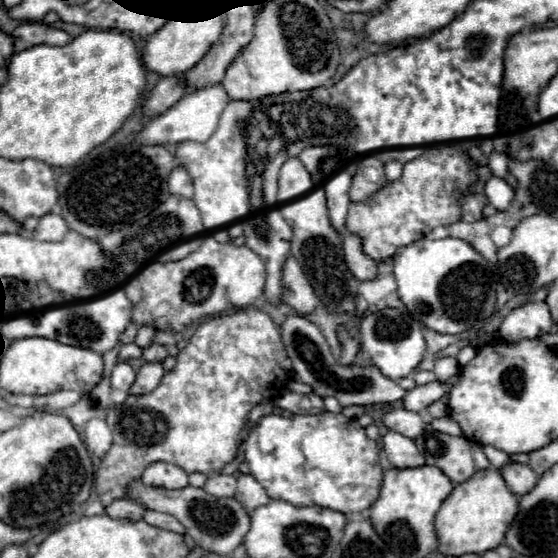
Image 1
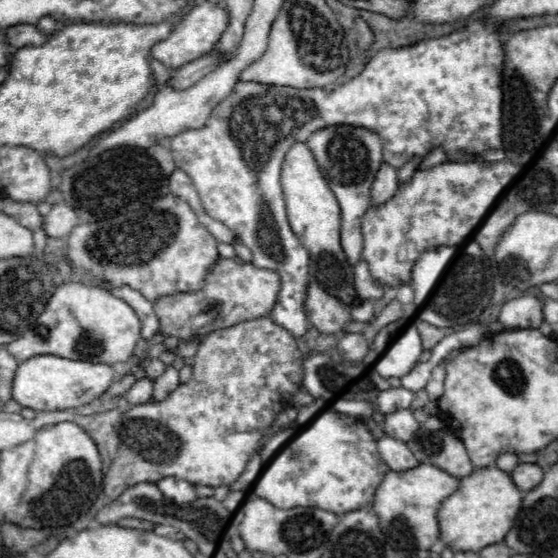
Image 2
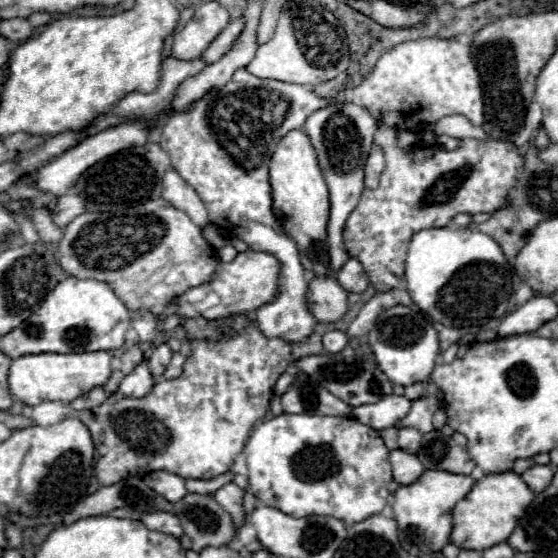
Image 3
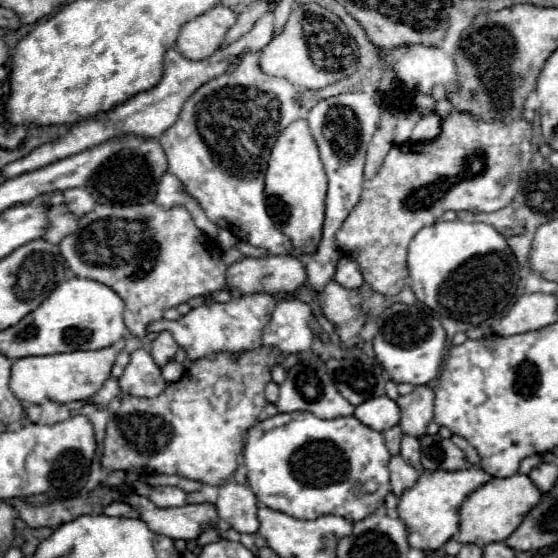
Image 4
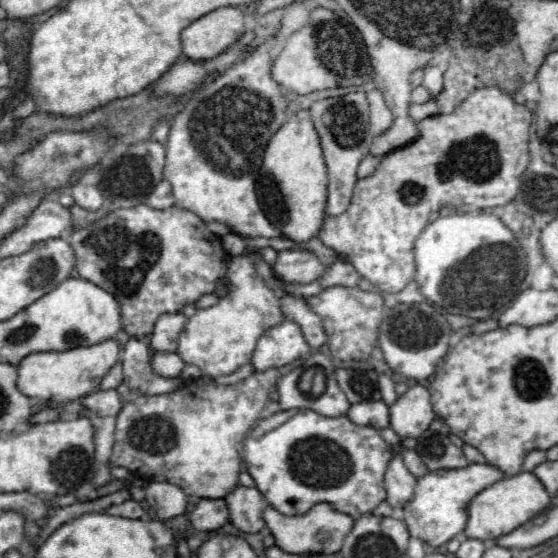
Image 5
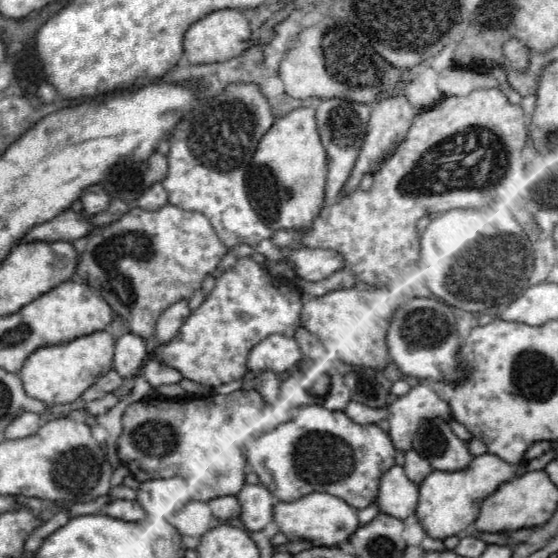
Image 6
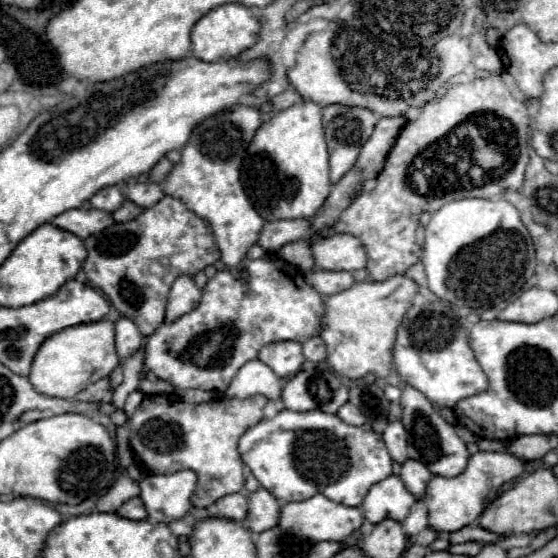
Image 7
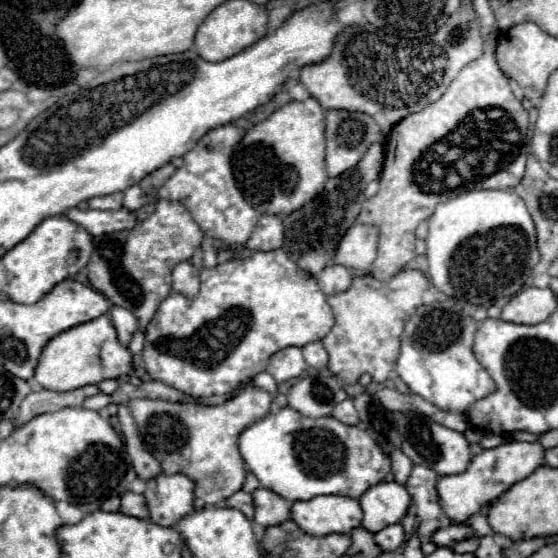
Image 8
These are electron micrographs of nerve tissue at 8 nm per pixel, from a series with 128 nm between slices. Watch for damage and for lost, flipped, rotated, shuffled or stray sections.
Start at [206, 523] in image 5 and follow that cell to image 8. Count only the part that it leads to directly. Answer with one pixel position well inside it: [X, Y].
[241, 500]

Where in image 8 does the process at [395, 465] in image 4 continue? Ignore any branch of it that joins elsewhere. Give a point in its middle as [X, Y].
[384, 505]

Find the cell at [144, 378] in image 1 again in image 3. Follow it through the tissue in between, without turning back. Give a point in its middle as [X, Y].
[160, 360]

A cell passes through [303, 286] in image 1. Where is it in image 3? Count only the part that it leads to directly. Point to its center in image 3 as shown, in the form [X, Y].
[329, 302]

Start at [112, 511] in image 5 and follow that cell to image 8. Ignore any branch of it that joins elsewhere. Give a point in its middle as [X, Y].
[132, 504]

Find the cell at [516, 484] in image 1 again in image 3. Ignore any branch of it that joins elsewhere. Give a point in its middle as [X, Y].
[538, 478]

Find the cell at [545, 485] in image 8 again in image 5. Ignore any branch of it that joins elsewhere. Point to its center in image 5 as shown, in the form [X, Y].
[498, 510]

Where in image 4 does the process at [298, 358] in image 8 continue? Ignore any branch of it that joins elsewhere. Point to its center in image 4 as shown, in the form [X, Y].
[287, 331]

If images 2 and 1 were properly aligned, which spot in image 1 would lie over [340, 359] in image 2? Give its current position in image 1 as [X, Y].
[328, 346]

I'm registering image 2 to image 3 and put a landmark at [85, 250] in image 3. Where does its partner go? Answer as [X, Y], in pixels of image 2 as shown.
[88, 252]

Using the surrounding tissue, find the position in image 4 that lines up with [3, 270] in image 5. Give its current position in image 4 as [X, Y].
[3, 270]

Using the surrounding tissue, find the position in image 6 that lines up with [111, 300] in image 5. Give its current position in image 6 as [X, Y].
[109, 302]

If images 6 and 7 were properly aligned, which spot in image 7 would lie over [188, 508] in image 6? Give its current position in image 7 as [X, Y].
[186, 511]

